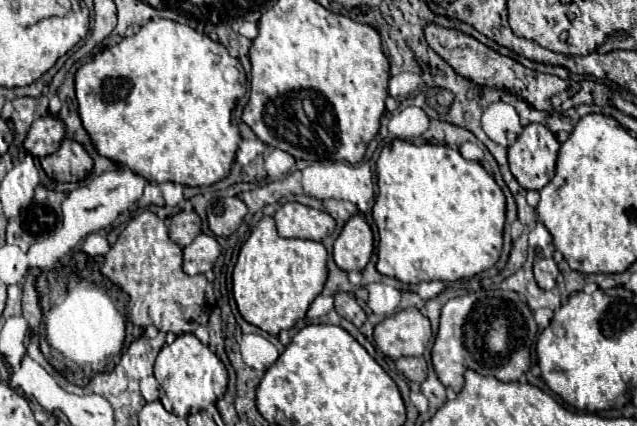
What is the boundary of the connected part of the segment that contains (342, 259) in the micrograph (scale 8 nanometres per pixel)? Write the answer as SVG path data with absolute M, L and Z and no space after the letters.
M354 214L342 228L340 236L334 242L334 260L346 270L364 270L374 250L372 228L368 226L362 214Z

